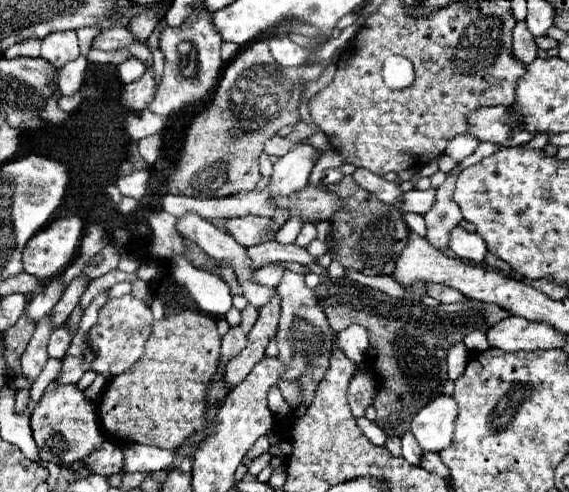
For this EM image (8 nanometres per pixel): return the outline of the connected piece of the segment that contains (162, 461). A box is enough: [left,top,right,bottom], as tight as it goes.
[123,445,173,473]

